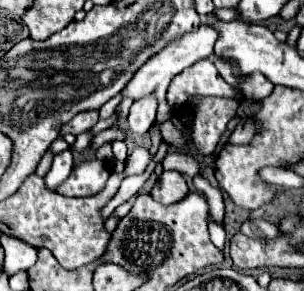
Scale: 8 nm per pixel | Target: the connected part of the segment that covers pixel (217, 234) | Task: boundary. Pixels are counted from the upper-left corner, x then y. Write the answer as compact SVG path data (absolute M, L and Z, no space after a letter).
M210 220L210 236L212 236L212 242L218 246L218 250L224 250L224 242L226 242L224 228L220 228L220 226L214 224L212 220Z

